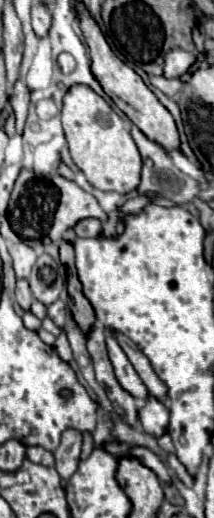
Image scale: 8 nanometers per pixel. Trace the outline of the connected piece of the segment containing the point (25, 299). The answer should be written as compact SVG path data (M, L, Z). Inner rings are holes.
M18 280L18 282L16 282L16 300L18 300L18 304L20 304L24 310L30 310L32 292L30 292L30 286L28 286L26 280Z

